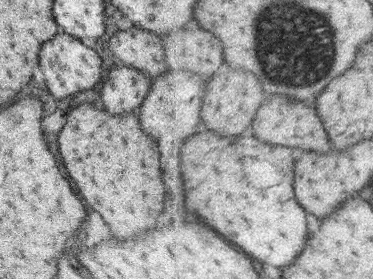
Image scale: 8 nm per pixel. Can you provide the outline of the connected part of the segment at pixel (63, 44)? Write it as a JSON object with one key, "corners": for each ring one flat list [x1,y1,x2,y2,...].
{"corners":[[58,33,50,43,44,43,44,47,40,49,40,67,46,75,46,85,56,99,94,89,102,79,102,58,93,48,84,47,79,39,68,33]]}

